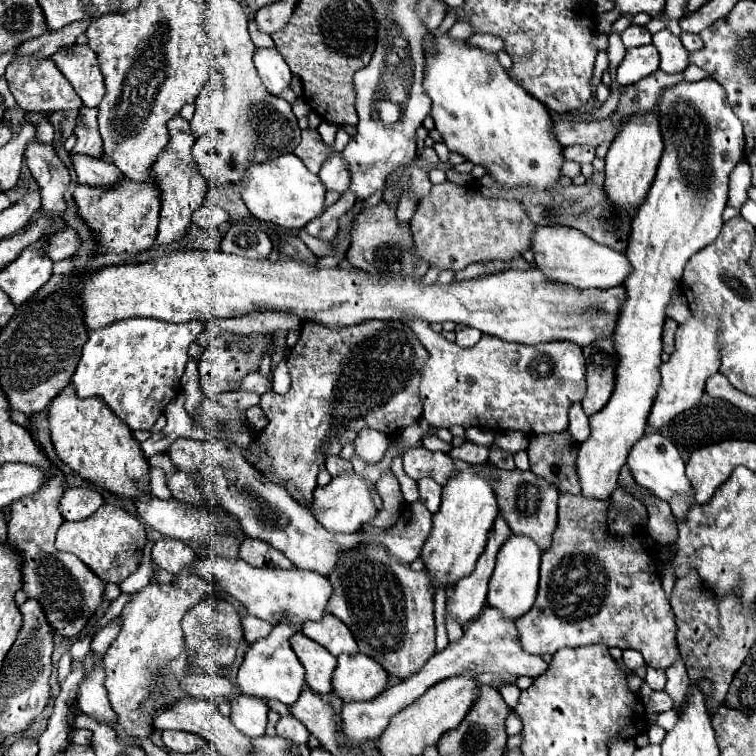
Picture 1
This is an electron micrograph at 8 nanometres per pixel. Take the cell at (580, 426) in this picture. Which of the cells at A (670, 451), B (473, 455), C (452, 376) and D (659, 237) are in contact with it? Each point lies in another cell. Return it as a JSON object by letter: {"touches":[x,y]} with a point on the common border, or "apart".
{"A":"apart","B":"apart","C":{"touches":[567,413]},"D":{"touches":[589,429]}}

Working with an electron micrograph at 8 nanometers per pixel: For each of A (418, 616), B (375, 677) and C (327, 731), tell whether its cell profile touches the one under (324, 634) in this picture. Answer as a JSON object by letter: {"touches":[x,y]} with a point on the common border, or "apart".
{"A":{"touches":[346,626]},"B":{"touches":[347,653]},"C":"apart"}

